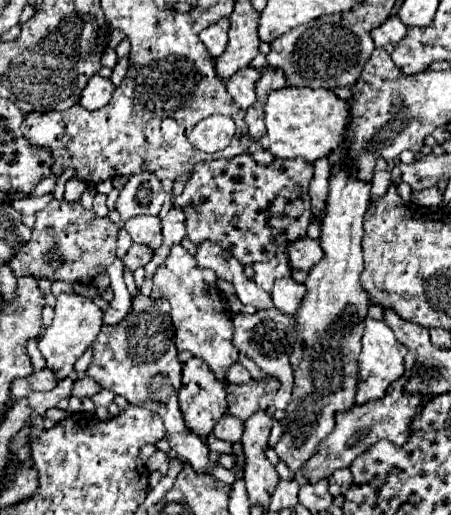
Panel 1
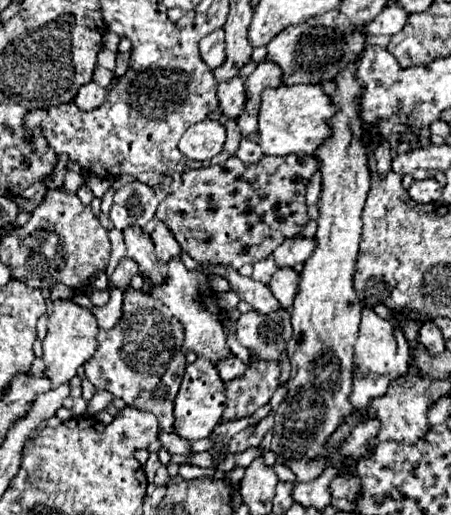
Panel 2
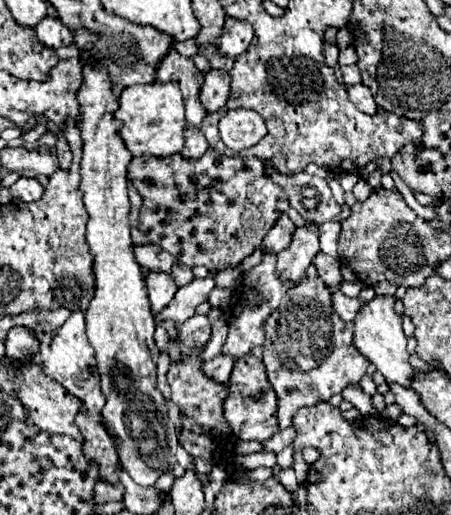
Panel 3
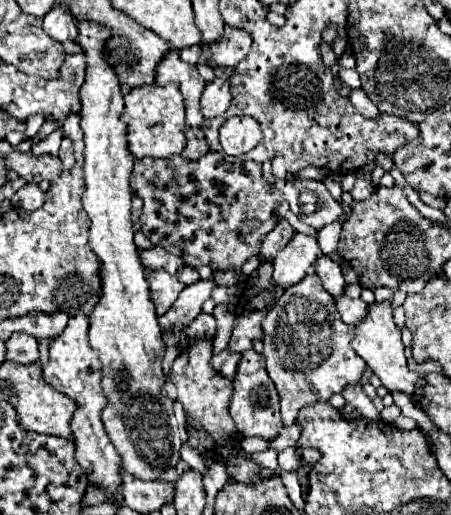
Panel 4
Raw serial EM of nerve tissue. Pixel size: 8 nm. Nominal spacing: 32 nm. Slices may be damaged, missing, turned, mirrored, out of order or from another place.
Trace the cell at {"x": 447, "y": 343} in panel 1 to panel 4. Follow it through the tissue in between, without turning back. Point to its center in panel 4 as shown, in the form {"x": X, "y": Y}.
{"x": 21, "y": 348}

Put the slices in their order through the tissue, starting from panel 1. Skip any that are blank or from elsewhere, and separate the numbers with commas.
1, 2, 3, 4

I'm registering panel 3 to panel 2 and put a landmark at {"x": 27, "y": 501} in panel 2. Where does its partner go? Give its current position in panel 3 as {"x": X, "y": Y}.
{"x": 437, "y": 503}

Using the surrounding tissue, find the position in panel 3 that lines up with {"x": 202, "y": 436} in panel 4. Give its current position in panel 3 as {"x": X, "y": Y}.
{"x": 199, "y": 441}

